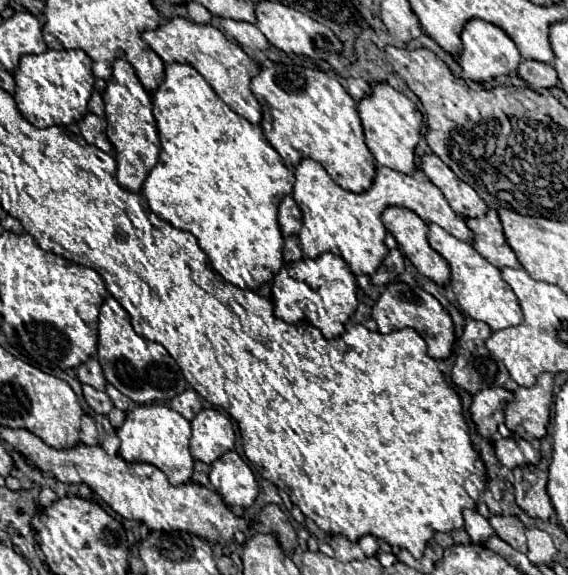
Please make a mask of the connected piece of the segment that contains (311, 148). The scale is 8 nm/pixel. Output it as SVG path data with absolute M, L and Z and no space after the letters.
M274 64L270 68L262 68L260 74L252 80L252 92L264 108L264 118L260 124L262 132L288 166L298 166L302 158L312 158L320 162L330 174L330 178L344 190L360 194L372 186L372 180L376 176L376 160L364 142L364 132L362 132L356 100L342 88L338 80L330 78L328 74L320 70Z

